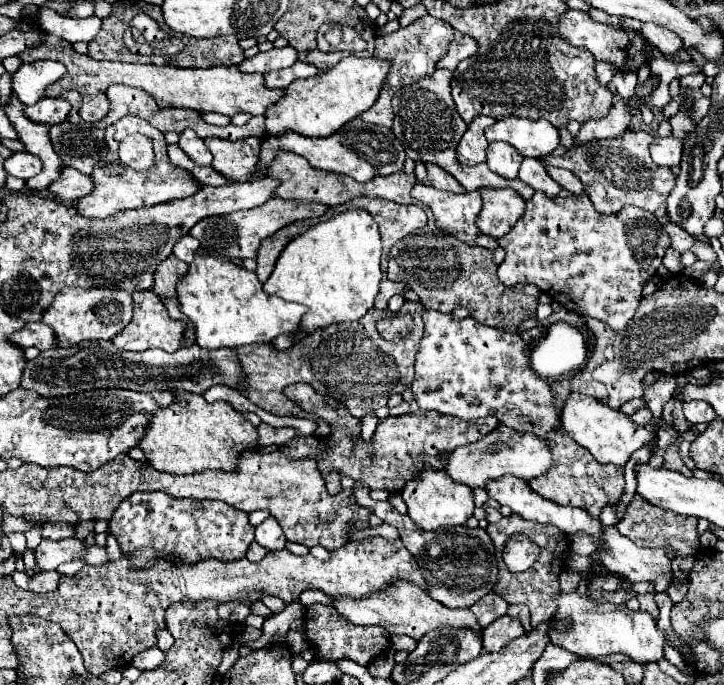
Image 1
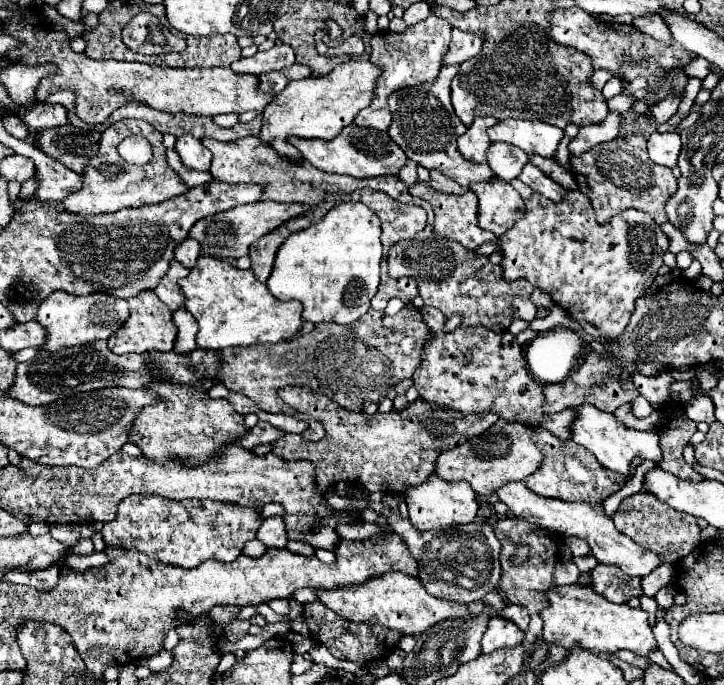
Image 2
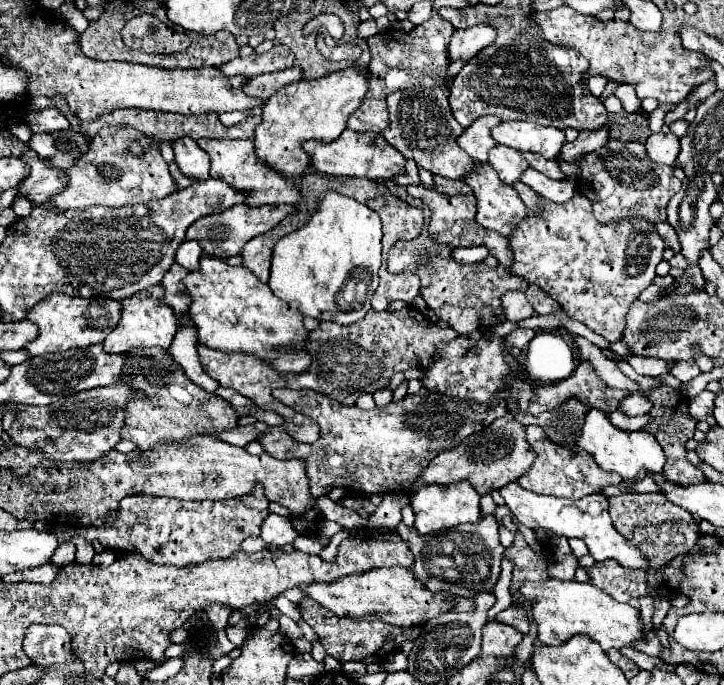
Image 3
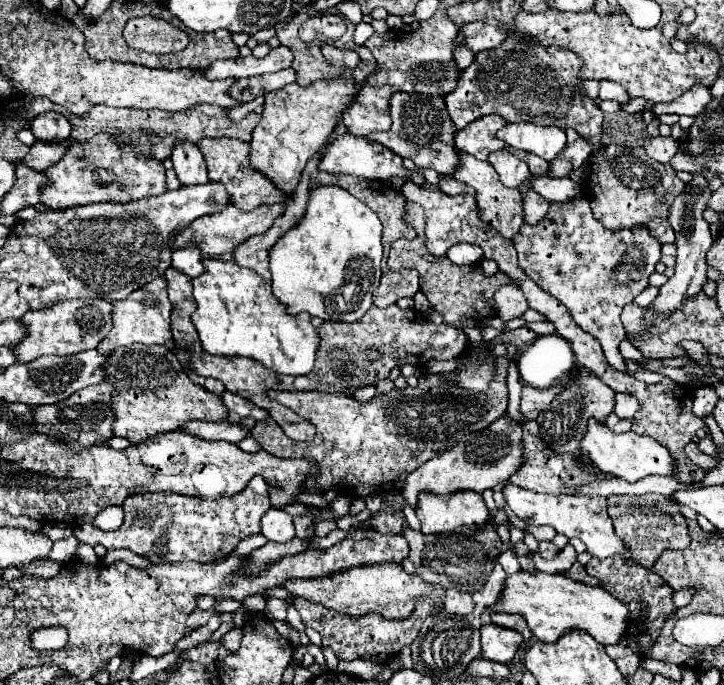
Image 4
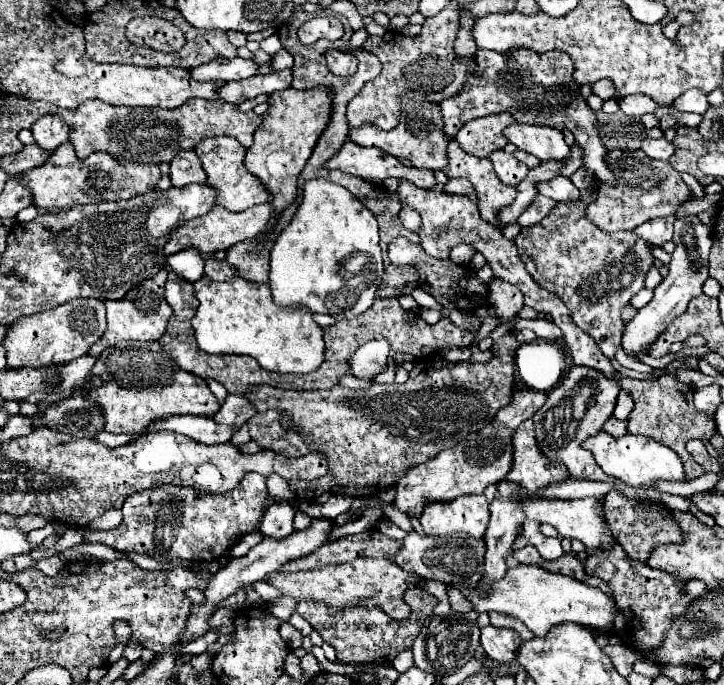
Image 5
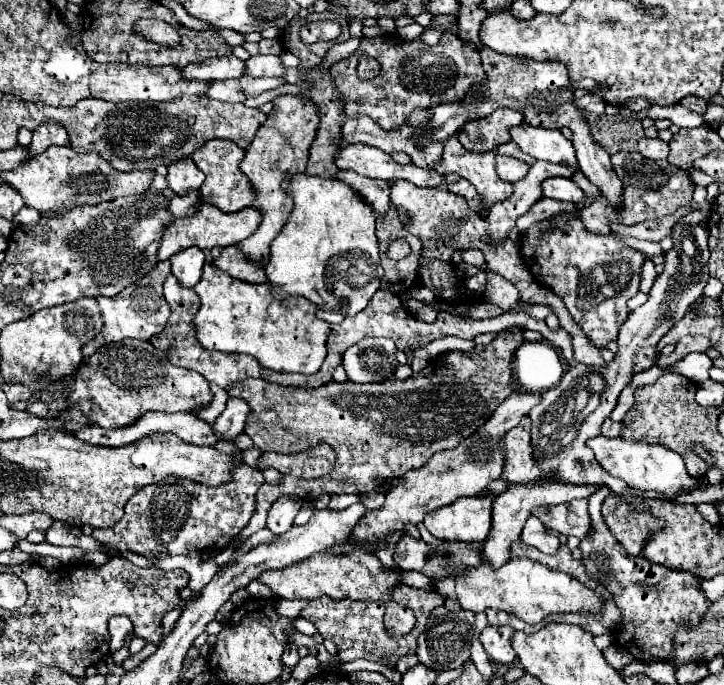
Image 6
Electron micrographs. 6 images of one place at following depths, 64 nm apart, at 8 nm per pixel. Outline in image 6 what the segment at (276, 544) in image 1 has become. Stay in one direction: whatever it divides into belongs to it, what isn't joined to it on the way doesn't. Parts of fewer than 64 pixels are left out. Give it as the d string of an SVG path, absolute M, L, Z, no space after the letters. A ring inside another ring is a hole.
M288 494L288 496L280 496L274 504L272 504L272 508L270 508L270 512L268 512L268 522L266 522L266 526L274 532L274 534L284 534L284 532L288 532L290 528L292 528L292 524L294 524L294 518L296 518L296 514L298 514L298 510L302 508L302 500L298 498L298 496L294 496L294 494Z

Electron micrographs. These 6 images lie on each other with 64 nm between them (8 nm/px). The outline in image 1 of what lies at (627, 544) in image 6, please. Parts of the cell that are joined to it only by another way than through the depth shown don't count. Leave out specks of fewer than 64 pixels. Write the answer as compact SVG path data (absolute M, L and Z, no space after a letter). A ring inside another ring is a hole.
M634 494L632 502L626 506L626 512L624 512L622 520L616 524L616 528L620 530L620 534L628 536L632 542L640 544L642 548L666 548L666 546L670 546L670 548L674 548L676 556L694 554L700 546L696 518L682 516L682 514L676 514L676 512L666 510L666 508L658 508L638 494Z

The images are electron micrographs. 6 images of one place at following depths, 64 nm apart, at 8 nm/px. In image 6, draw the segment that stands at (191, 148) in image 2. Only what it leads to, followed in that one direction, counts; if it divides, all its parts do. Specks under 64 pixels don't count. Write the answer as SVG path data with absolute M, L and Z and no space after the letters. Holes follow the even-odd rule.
M184 158L168 166L166 180L168 180L168 188L172 188L174 194L184 196L190 190L200 188L200 184L204 182L204 174L196 168L196 164L192 164L192 158Z

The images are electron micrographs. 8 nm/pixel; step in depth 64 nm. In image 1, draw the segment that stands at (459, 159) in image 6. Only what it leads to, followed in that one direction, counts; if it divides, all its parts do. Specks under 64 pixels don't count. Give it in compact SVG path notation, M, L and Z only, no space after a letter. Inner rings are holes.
M480 188L482 212L476 220L482 234L500 238L524 214L526 202L512 188Z

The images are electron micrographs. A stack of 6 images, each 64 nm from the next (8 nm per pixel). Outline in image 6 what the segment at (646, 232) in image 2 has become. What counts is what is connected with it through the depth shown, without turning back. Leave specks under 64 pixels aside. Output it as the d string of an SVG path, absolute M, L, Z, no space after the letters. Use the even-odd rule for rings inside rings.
M578 212L533 224L520 238L520 254L536 282L554 290L592 344L604 348L606 342L616 340L622 322L628 318L626 302L638 292L644 254L612 236L588 232L580 224Z

